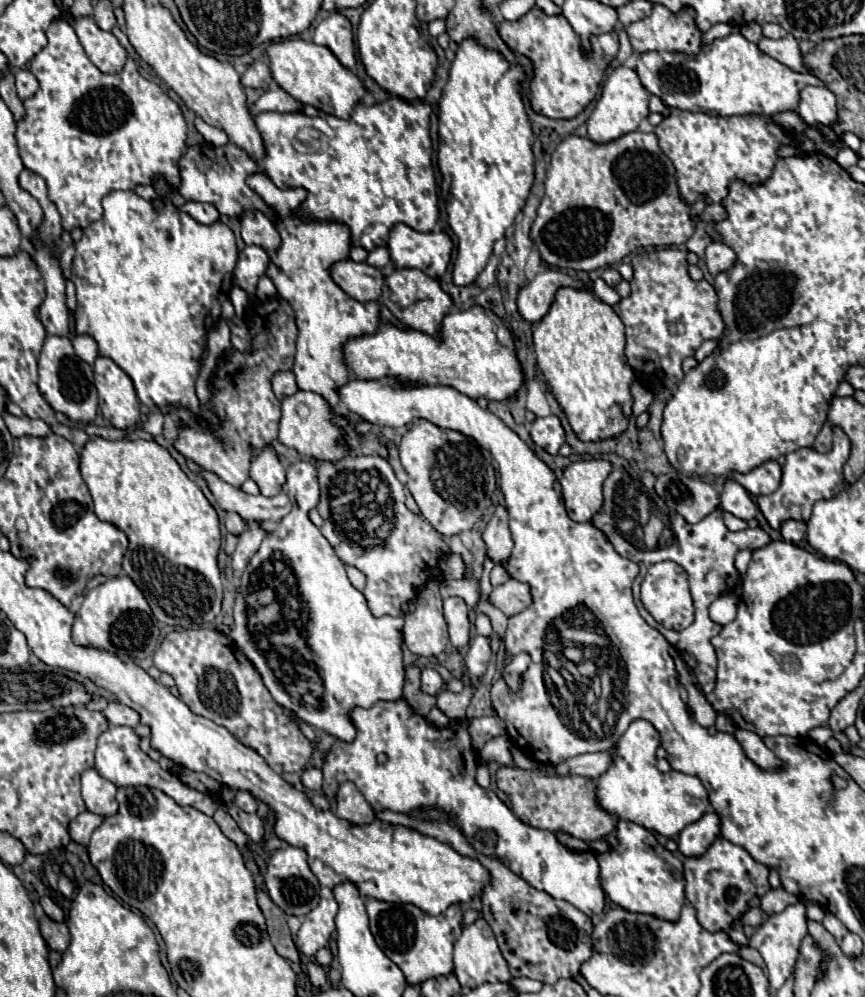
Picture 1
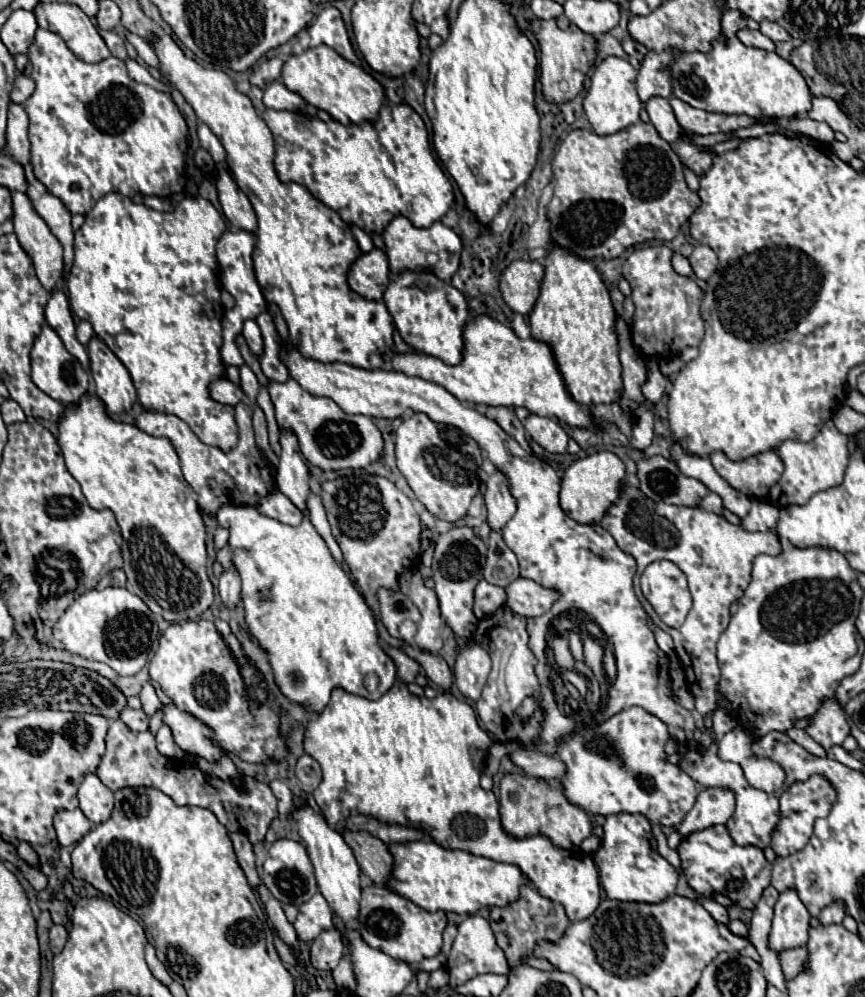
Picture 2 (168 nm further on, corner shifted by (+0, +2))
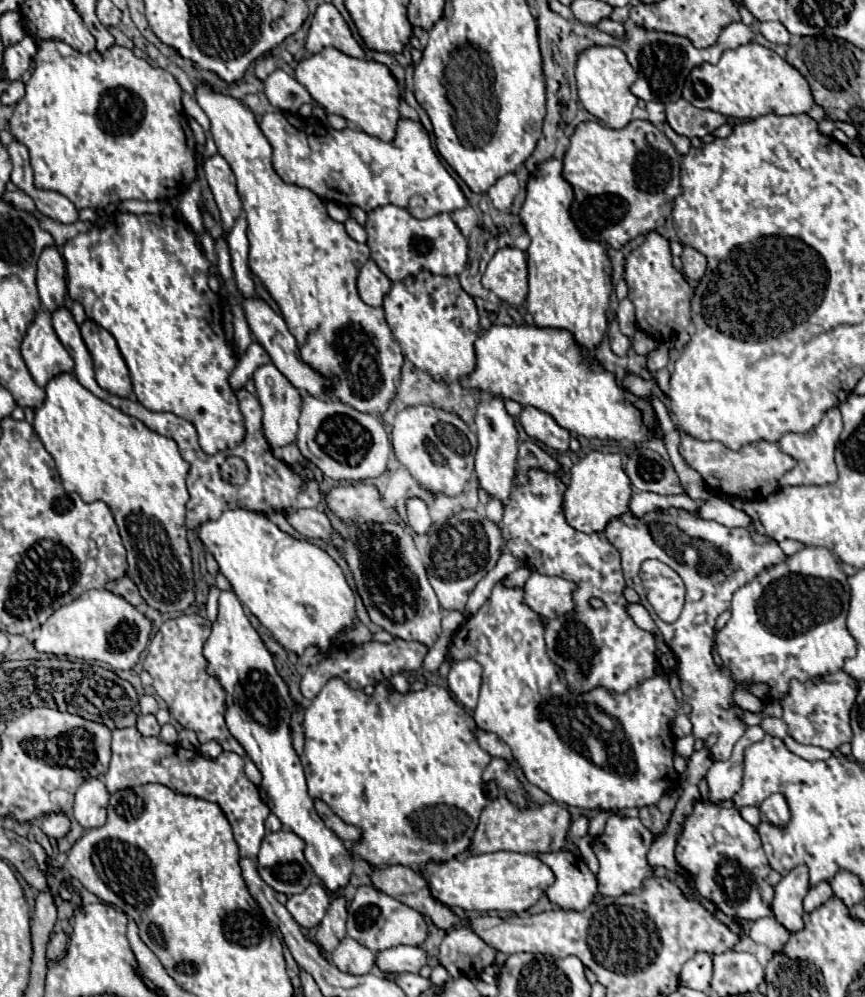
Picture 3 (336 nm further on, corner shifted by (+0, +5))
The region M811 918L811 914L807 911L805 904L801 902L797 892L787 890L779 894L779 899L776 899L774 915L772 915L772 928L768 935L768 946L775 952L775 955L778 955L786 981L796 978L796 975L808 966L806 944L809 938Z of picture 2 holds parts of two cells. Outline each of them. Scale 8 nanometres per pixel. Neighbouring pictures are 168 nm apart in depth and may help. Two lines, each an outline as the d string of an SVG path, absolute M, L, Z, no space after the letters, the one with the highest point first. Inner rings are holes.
M781 892L772 915L772 928L768 935L769 949L775 955L780 955L784 950L806 946L811 918L797 892Z
M806 946L784 950L778 957L786 981L796 978L796 975L808 966L808 949Z

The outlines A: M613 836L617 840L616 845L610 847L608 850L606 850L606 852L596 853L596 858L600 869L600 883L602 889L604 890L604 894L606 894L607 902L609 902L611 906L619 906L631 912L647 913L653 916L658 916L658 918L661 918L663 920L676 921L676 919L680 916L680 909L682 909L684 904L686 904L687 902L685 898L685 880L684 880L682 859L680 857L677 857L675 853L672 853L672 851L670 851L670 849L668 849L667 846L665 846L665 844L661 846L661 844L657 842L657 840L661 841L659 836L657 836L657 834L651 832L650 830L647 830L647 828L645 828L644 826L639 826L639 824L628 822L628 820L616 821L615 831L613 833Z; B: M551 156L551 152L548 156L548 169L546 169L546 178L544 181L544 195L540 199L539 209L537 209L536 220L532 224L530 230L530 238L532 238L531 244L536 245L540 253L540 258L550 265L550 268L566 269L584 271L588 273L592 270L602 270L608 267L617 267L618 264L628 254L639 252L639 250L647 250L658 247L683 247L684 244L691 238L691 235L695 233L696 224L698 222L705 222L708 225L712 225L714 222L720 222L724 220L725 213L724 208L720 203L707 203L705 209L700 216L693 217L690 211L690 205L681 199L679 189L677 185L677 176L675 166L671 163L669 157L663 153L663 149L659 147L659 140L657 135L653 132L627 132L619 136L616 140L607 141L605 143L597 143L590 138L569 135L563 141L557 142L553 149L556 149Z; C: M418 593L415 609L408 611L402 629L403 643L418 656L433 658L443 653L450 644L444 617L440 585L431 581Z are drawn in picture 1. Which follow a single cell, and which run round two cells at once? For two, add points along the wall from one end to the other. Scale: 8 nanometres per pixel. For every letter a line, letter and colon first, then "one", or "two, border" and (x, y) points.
A: one
B: one
C: one

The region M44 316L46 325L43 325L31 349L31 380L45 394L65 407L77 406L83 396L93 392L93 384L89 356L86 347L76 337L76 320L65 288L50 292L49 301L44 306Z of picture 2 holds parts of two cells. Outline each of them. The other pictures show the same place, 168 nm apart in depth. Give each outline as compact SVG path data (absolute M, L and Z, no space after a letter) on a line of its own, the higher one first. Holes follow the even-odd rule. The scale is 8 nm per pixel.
M61 287L50 292L49 301L44 306L44 316L46 325L59 335L65 348L89 370L89 356L86 347L76 337L76 320L65 288Z
M43 325L39 336L35 340L31 349L31 380L38 388L43 390L57 400L60 404L66 406L77 406L81 403L81 398L86 394L93 392L90 371L84 368L81 361L77 360L71 352L65 348L65 345L59 338L59 335L53 331L50 326Z

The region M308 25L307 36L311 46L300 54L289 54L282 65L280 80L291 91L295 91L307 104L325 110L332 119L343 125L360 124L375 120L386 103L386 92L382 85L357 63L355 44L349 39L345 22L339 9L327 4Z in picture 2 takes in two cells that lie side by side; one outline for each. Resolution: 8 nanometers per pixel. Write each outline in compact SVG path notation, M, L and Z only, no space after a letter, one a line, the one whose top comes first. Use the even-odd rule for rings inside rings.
M327 4L321 6L320 12L315 16L310 25L308 25L307 36L310 36L311 46L315 48L320 44L330 46L337 54L348 60L348 62L357 63L358 56L355 44L349 39L345 22L343 21L339 9L333 5Z
M324 44L309 47L300 54L290 52L282 65L280 80L289 90L299 94L308 105L325 110L332 119L343 125L375 120L382 105L386 103L386 92L374 76L365 72L358 63L348 62Z

